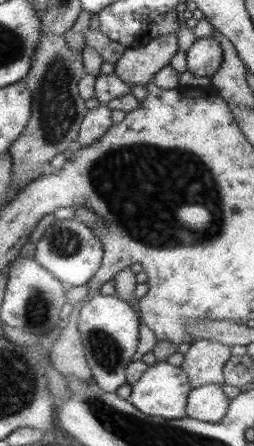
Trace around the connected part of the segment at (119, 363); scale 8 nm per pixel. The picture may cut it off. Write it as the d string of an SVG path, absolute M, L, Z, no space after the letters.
M99 293L79 306L76 327L84 349L87 367L91 369L91 378L103 392L115 392L126 384L126 367L132 362L131 357L137 346L137 327L141 320L136 310L127 301L115 296L101 296Z

